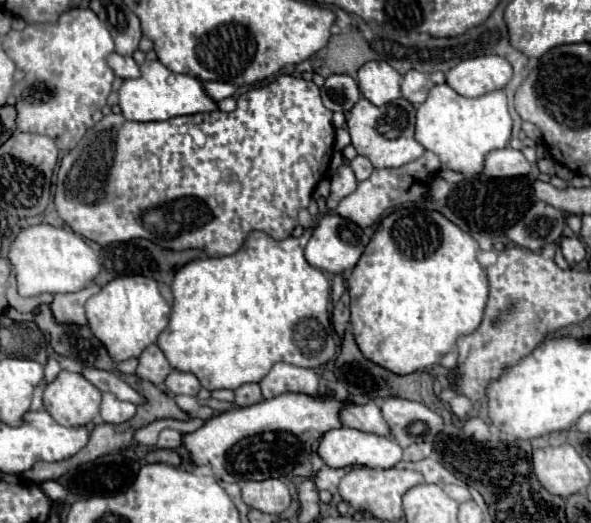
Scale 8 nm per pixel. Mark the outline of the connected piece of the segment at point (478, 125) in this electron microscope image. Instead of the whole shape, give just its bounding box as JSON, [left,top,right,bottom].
[415,85,513,175]

